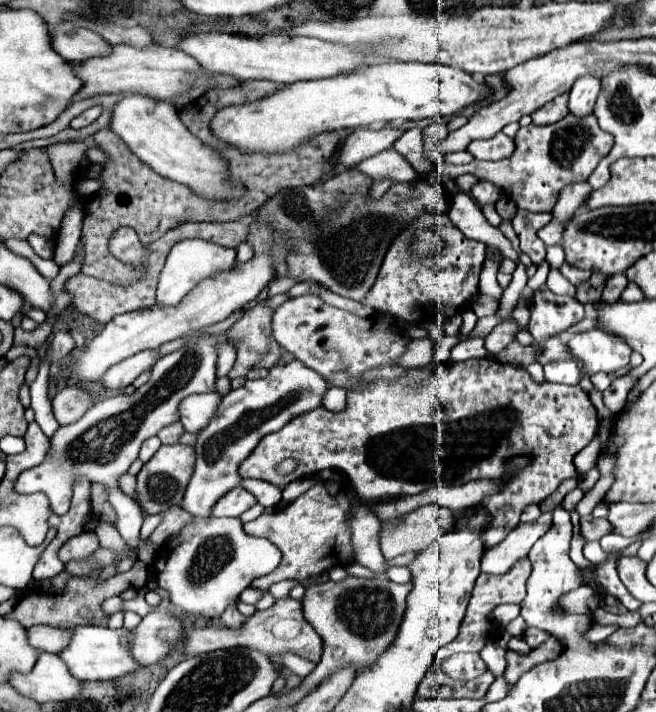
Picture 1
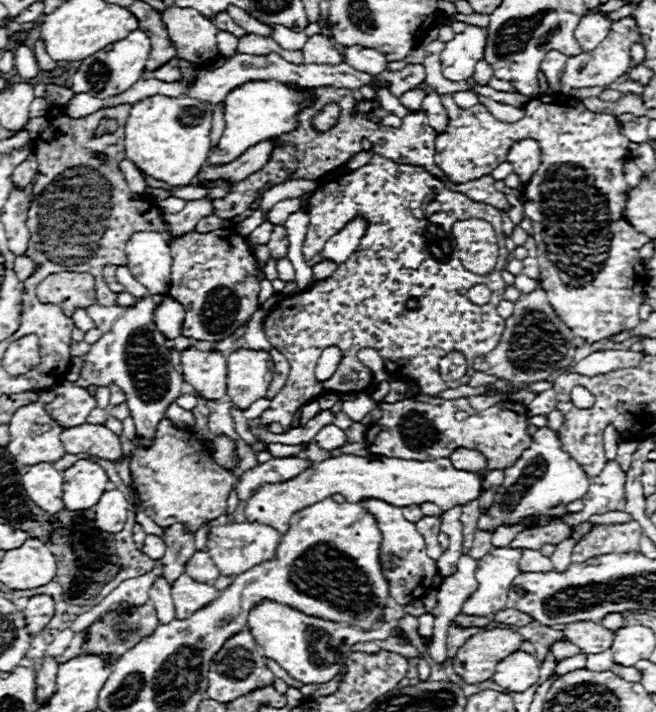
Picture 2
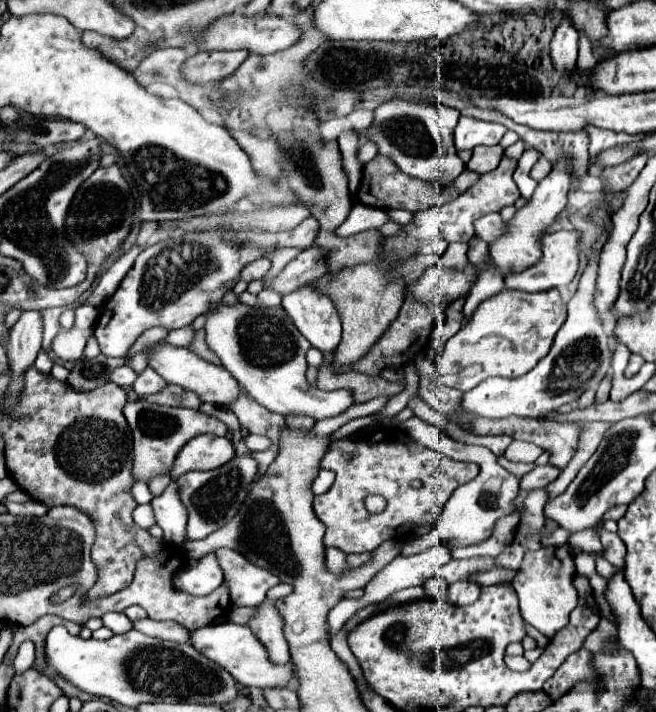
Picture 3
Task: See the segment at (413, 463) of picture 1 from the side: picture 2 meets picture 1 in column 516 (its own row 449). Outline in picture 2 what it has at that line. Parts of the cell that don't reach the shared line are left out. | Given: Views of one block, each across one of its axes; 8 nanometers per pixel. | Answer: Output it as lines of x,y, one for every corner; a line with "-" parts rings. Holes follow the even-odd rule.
414,396
394,404
382,404
382,420
368,426
366,448
370,454
394,456
404,460
434,460
434,456
450,456
454,448
474,448
486,456
486,468
508,468
530,446
526,434
526,408
518,402
498,402
484,412
470,408
466,398
442,400
434,396
-
458,410
470,416
462,422
454,418

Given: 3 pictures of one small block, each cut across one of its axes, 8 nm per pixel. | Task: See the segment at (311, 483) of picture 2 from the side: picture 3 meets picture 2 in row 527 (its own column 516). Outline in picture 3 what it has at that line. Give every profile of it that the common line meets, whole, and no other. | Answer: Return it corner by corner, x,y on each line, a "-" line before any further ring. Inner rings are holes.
558,230
552,234
544,234
540,238
542,244
542,256
536,264
532,264
530,268
522,270
522,272
508,272
508,276
504,276
504,284
506,288
516,288
516,290
524,290
524,292
540,292
540,290
550,290
550,288
562,288
568,286
572,282
572,278
576,276
578,270
578,232
576,230

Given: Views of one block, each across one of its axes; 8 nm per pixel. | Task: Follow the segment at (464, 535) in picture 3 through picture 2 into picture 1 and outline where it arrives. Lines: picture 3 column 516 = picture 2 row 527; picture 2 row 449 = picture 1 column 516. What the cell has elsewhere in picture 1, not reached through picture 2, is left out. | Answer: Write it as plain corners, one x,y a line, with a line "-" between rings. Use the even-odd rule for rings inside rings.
542,512
542,516
534,522
528,524
520,524
518,528
514,528
504,542
500,542
494,548
488,548
482,556
482,572
488,574
506,574
518,560
528,556
530,546
534,546
534,542
548,532
548,528
552,526
552,514
550,512

